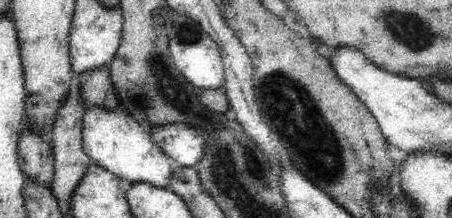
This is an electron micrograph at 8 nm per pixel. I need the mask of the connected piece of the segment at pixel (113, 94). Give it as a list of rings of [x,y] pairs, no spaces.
[[[102,65],[98,69],[88,69],[78,74],[80,97],[88,109],[92,105],[115,109],[119,105],[117,89],[111,84],[109,67]]]

